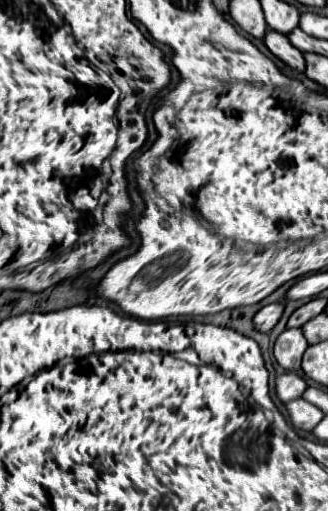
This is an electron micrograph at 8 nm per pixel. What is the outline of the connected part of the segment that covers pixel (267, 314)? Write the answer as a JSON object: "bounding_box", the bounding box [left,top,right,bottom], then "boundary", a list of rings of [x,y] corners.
{"bounding_box":[253,303,283,333],"boundary":[[[271,303],[267,307],[263,307],[255,317],[253,317],[253,323],[255,323],[255,329],[259,329],[261,333],[269,333],[277,321],[281,319],[283,315],[283,303]]]}

